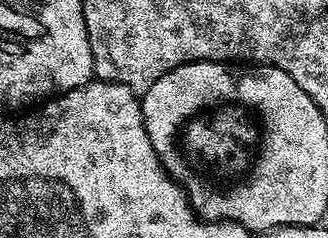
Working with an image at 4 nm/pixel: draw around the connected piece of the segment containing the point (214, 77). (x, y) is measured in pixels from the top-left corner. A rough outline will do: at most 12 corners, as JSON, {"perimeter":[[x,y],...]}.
{"perimeter":[[190,61],[141,97],[157,151],[176,124],[229,93],[226,64]]}

